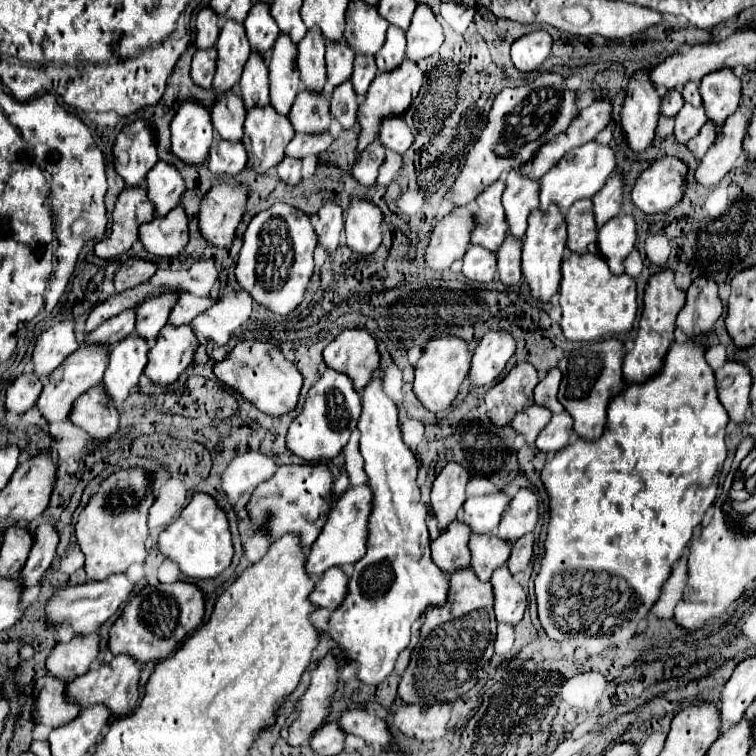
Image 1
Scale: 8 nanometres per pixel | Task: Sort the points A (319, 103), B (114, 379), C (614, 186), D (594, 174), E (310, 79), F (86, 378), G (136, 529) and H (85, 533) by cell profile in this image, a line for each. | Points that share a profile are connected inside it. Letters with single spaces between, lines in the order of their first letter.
A
B
C
D
E
F
G H

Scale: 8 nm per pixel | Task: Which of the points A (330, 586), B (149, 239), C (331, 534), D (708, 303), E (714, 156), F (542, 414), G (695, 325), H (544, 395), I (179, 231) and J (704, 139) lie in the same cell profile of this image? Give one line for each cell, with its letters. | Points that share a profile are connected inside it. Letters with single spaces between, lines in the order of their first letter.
A
B I
C
D G
E
F
H
J

